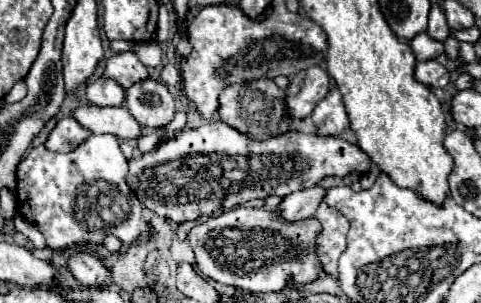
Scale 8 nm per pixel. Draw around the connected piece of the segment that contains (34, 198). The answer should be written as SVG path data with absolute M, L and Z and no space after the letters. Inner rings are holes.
M91 134L75 150L61 154L51 152L45 146L35 146L17 166L17 212L29 220L47 240L53 250L65 250L73 244L101 244L107 234L115 234L121 242L133 244L145 232L143 206L125 182L127 158L119 150L119 140L113 134Z

